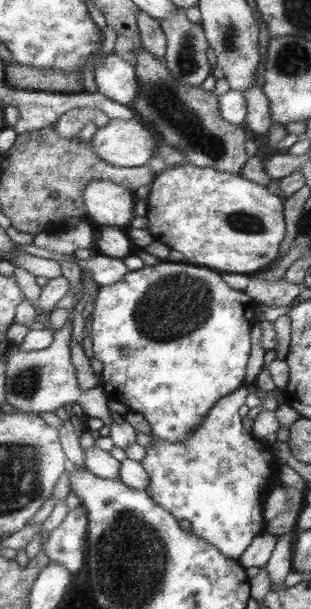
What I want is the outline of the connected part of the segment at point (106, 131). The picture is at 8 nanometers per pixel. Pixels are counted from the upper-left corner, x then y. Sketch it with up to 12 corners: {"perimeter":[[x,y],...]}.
{"perimeter":[[107,120],[89,142],[113,167],[143,166],[155,137],[135,120]]}

